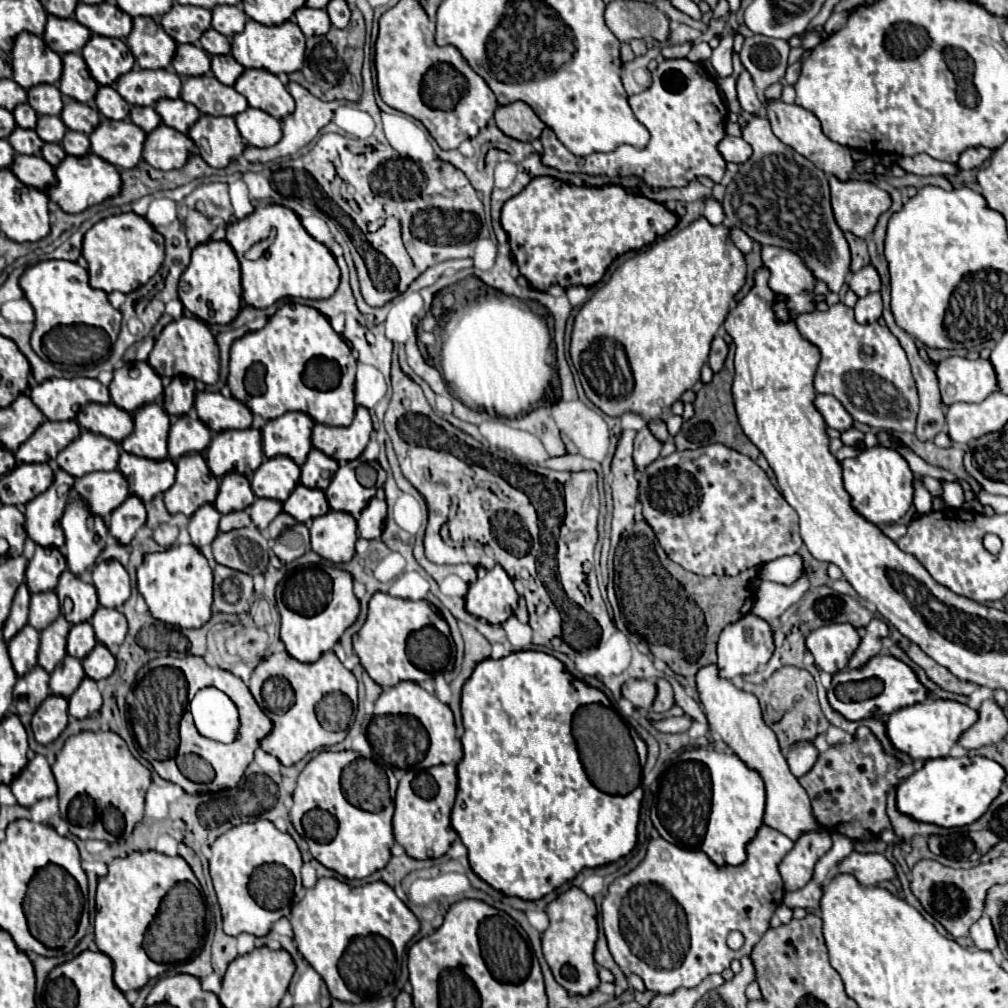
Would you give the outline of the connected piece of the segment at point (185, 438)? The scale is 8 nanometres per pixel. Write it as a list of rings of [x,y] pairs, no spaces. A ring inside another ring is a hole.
[[[195,410],[175,418],[169,428],[169,458],[177,460],[185,454],[205,452],[211,442],[211,430],[199,420]]]

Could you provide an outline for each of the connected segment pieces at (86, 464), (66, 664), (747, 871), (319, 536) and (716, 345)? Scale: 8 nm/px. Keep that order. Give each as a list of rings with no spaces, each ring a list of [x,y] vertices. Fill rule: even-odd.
[[[81,430],[81,434],[65,450],[57,454],[55,462],[73,478],[81,478],[89,472],[115,470],[119,454],[121,448],[115,440],[103,434]]]
[[[65,656],[61,660],[59,666],[55,666],[55,670],[51,672],[51,680],[49,680],[49,688],[53,694],[59,694],[63,698],[69,698],[79,682],[85,678],[85,672],[83,672],[83,666],[81,666],[81,660],[79,658],[73,658],[73,656]]]
[[[763,824],[755,838],[747,842],[747,858],[743,864],[717,866],[701,850],[683,850],[663,838],[651,840],[643,862],[629,874],[615,878],[601,902],[603,930],[619,968],[637,974],[645,982],[645,988],[655,994],[673,994],[677,988],[695,988],[709,974],[721,974],[729,968],[731,960],[751,954],[755,942],[769,930],[769,920],[777,904],[783,902],[785,888],[779,874],[779,862],[791,846],[793,840]],[[731,930],[739,930],[745,936],[745,944],[739,950],[731,950],[725,944]]]
[[[329,510],[309,522],[311,548],[325,560],[335,564],[349,562],[355,556],[357,522],[347,512]]]
[[[715,336],[711,342],[711,354],[709,354],[709,366],[713,372],[719,372],[723,362],[727,358],[727,344],[723,342],[721,336]]]

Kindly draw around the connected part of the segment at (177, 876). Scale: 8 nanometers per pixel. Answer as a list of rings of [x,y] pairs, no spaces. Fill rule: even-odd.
[[[155,850],[131,852],[125,858],[115,858],[109,864],[107,876],[99,878],[97,884],[97,914],[95,914],[95,942],[101,952],[113,960],[113,978],[121,992],[141,990],[151,978],[157,978],[165,972],[163,964],[153,962],[143,950],[143,936],[147,926],[157,914],[161,898],[177,882],[193,882],[199,888],[199,882],[181,856],[165,856]]]

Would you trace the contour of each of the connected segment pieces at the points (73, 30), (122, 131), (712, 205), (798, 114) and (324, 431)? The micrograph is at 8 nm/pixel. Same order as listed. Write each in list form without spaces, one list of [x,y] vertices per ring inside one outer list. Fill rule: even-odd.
[[[53,14],[47,16],[43,40],[59,56],[67,52],[81,52],[81,48],[87,44],[87,38],[91,38],[91,32],[73,18],[55,18]]]
[[[101,118],[101,122],[97,124],[97,128],[89,134],[89,148],[93,154],[101,156],[103,160],[111,162],[113,166],[117,168],[131,168],[135,166],[135,162],[141,160],[141,152],[143,152],[143,138],[145,138],[145,132],[135,126],[131,120],[109,120],[109,118]]]
[[[707,198],[707,200],[705,200],[703,216],[705,216],[713,226],[719,226],[719,224],[725,220],[725,214],[723,214],[721,204],[719,204],[719,202],[715,202],[713,198]]]
[[[767,100],[765,104],[767,110],[767,118],[771,122],[773,134],[785,142],[787,146],[791,146],[793,150],[797,150],[799,154],[803,154],[807,160],[811,160],[817,168],[821,168],[827,174],[837,176],[839,180],[847,180],[851,178],[851,172],[855,168],[855,162],[851,158],[851,150],[847,146],[841,146],[837,142],[831,142],[819,126],[819,120],[815,118],[815,114],[811,114],[809,110],[803,110],[797,104],[785,104],[781,100]]]
[[[357,406],[351,426],[325,426],[315,424],[313,446],[337,462],[355,460],[365,450],[373,432],[371,414],[365,406]]]

